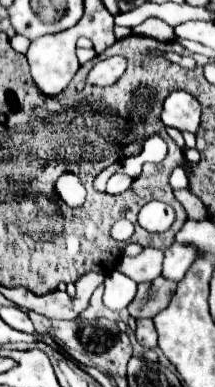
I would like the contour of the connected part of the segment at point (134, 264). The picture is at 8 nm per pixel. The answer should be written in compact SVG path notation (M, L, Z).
M145 247L139 255L123 256L117 270L137 284L151 282L161 274L163 255L158 249Z

